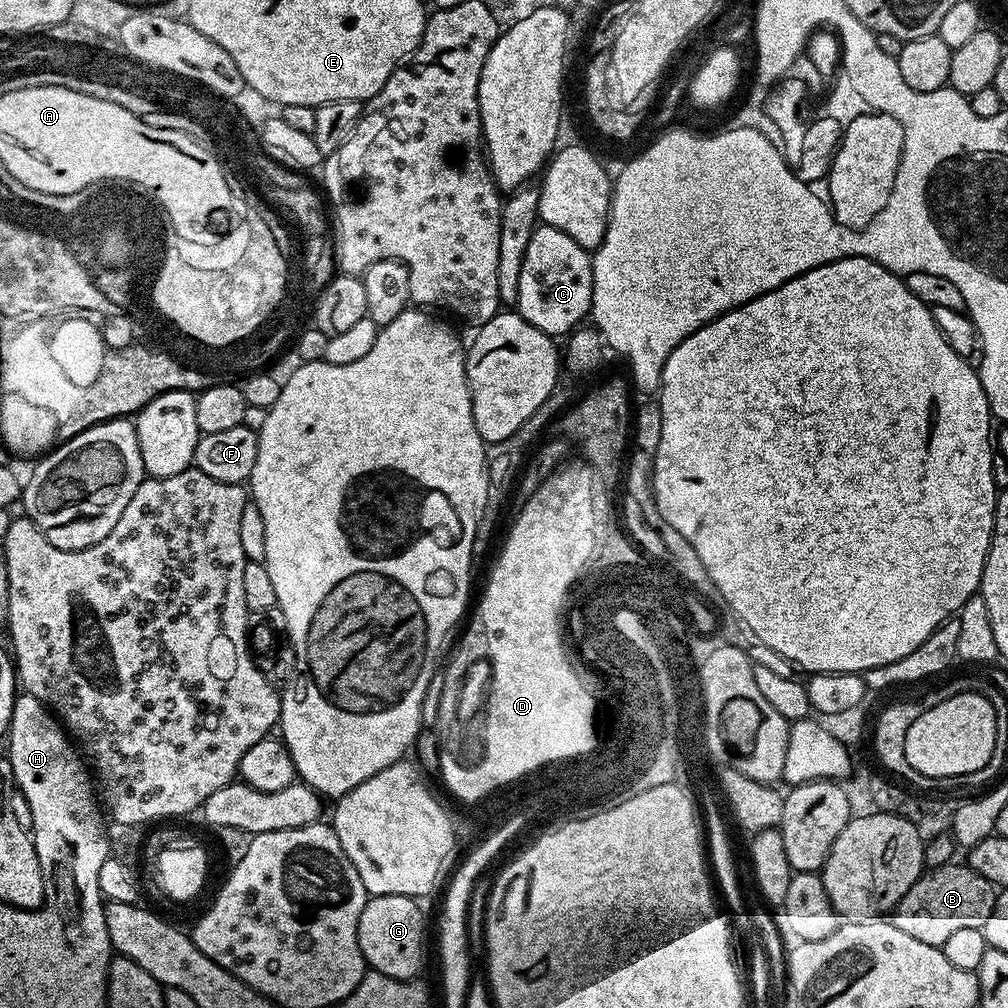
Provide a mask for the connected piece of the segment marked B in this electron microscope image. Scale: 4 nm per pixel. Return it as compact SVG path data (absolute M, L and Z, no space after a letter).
M953 862L933 868L910 886L910 890L896 905L890 919L898 930L918 938L918 942L926 942L935 948L943 946L946 938L951 938L958 930L983 928L986 918L996 905L996 885L986 882L982 874L978 874L967 863Z

